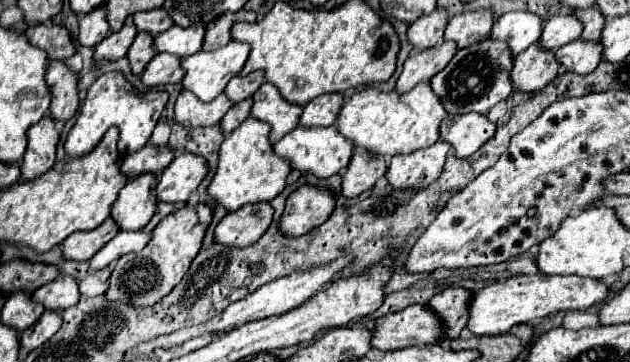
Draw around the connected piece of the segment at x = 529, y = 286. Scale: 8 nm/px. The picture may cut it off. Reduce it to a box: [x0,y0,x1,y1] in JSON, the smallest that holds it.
[467,275,607,335]

